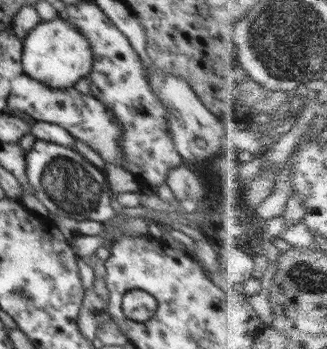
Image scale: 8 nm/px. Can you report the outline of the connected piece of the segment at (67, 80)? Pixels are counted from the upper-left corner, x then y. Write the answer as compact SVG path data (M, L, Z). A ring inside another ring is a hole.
M57 17L56 19L49 19L41 21L28 31L25 40L23 40L22 48L22 69L26 75L35 79L36 81L43 82L55 89L65 89L69 86L74 86L79 79L87 77L91 72L93 66L93 49L91 43L87 41L87 37L75 27L71 25L67 19Z

